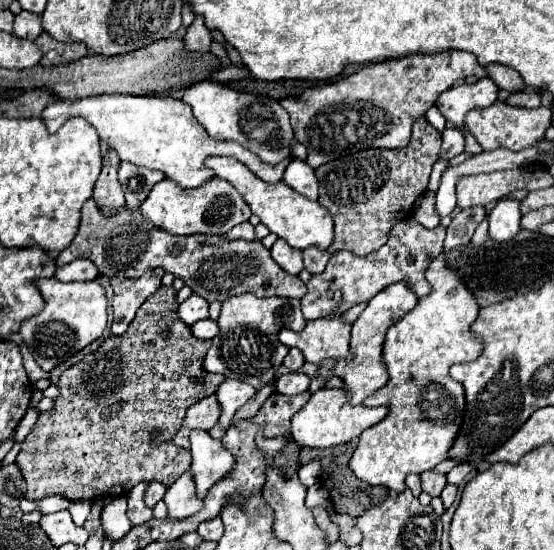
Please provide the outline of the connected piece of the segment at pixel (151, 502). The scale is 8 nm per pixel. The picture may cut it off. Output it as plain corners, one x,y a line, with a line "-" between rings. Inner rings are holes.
150,482
148,488
146,488
146,492
144,492
144,502
146,502
146,506
154,508
156,502
160,502
160,500
164,498
164,494
166,494
166,486
164,486
164,484
160,484
160,482

